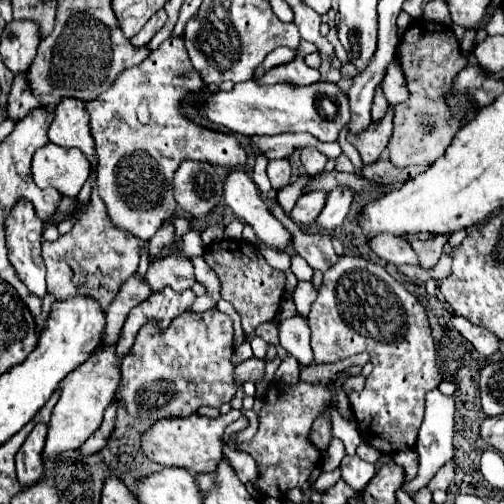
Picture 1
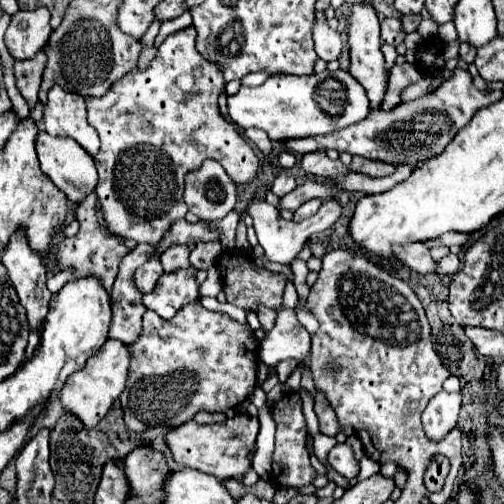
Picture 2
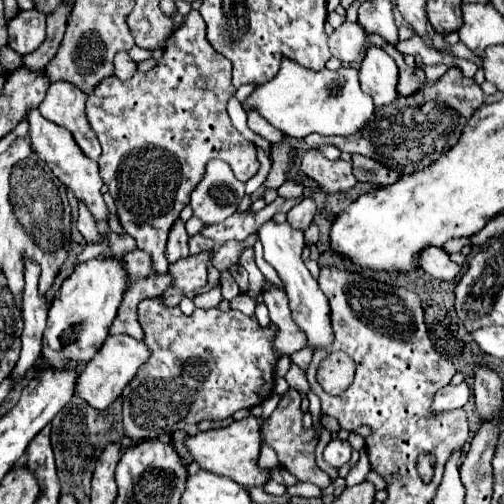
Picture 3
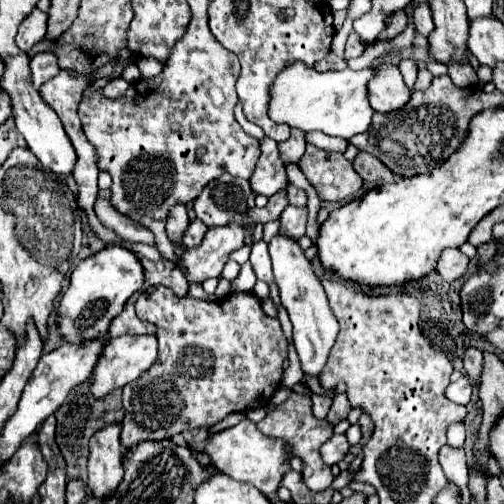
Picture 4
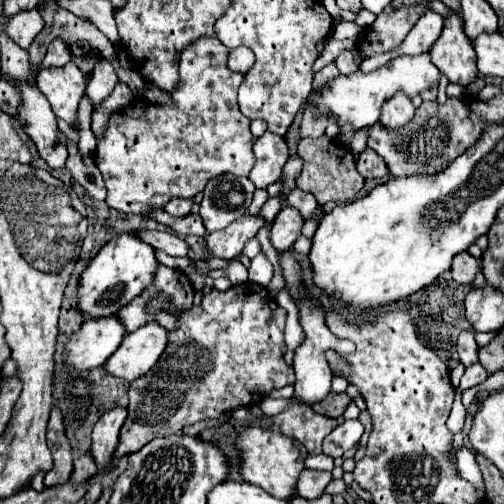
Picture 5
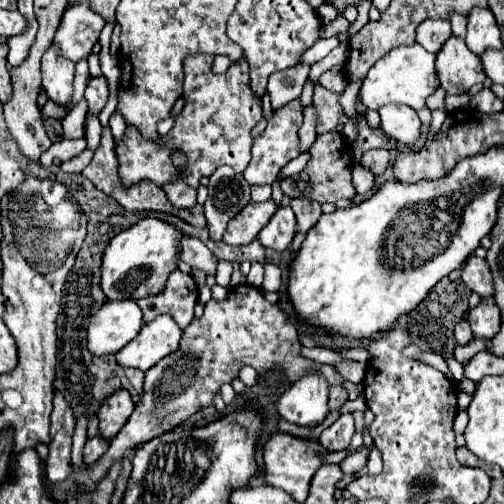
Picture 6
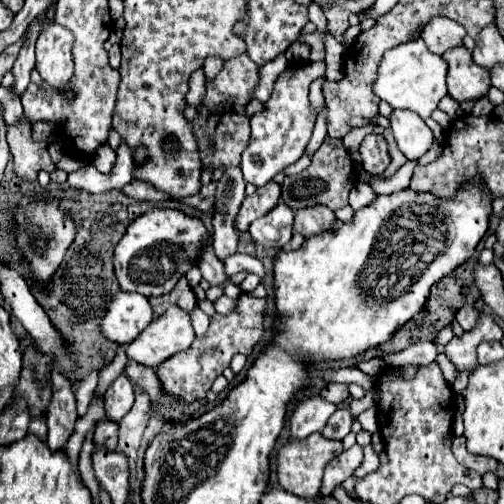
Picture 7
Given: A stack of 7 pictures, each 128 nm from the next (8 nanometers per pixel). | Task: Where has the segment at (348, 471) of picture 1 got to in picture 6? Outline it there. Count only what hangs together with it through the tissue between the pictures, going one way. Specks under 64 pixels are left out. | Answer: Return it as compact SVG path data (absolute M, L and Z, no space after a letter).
M342 414L332 426L328 426L318 442L326 448L326 450L346 450L350 446L350 440L356 432L356 426L354 426L354 418L352 414Z

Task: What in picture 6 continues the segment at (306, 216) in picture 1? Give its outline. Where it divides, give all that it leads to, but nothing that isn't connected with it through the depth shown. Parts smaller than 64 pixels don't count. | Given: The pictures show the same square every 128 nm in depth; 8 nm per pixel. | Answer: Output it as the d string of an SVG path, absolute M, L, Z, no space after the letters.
M280 206L276 214L270 218L266 228L260 230L258 240L264 248L272 248L276 252L284 252L296 234L296 218L290 206Z

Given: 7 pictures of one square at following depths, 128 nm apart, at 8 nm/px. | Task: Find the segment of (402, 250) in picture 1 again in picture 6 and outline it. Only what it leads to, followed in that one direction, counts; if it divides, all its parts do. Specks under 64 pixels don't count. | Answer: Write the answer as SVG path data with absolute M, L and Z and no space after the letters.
M468 256L468 262L464 264L464 270L462 270L462 282L472 290L472 292L478 292L482 298L488 298L492 296L492 274L490 274L490 268L486 264L484 258L478 258L478 256Z

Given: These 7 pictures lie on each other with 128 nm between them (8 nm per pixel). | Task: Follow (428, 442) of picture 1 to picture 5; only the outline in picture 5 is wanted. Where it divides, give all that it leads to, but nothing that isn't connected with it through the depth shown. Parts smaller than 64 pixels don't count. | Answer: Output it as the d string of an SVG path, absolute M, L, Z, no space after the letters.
M474 364L472 368L466 368L466 372L462 374L462 378L460 378L460 390L468 390L468 388L472 388L476 384L482 384L486 378L488 378L486 370L480 364Z

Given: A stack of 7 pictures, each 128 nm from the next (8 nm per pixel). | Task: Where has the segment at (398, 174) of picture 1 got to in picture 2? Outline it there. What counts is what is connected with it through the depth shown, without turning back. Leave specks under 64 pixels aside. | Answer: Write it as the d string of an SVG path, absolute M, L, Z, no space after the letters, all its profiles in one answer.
M354 156L352 164L350 164L352 172L360 172L366 176L390 176L394 172L394 168L396 168L394 164L380 162L380 160L368 160L362 156Z

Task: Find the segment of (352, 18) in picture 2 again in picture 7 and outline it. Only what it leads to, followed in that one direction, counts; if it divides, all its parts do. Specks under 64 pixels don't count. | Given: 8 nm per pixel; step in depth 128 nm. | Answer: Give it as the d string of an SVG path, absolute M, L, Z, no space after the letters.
M392 110L388 120L398 142L398 148L404 152L408 160L418 160L432 146L432 130L416 112Z

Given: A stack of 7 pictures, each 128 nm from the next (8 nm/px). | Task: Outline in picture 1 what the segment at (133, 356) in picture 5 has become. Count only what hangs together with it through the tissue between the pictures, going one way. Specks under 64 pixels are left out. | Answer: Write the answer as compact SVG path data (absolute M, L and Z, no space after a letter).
M116 346L102 348L88 358L88 364L82 364L62 380L62 394L56 402L50 422L48 422L48 436L46 446L42 452L44 462L54 462L68 450L78 450L102 424L102 416L106 406L116 398L116 390L120 386L120 366L116 360Z

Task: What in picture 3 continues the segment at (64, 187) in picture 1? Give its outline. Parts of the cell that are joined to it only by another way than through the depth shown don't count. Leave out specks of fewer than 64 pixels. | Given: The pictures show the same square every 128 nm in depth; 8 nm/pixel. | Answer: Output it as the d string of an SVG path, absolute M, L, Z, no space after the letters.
M30 110L28 120L30 120L28 138L32 140L32 148L40 156L40 160L44 160L48 164L48 168L52 170L52 174L68 190L72 190L78 200L82 200L88 206L88 210L92 212L92 216L96 216L96 220L108 220L108 210L106 210L106 204L100 194L100 188L104 182L98 174L98 162L88 160L88 156L84 156L84 152L80 152L80 148L76 148L72 134L56 124L50 124L38 110Z

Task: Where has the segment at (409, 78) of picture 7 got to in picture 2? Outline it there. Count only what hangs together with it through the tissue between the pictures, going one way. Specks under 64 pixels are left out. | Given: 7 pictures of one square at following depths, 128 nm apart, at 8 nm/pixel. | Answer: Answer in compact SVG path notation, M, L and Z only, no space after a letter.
M344 70L310 76L276 74L270 76L262 86L240 86L234 96L228 96L228 114L230 120L242 130L260 128L270 140L280 142L328 134L364 120L364 116L368 116L368 96L356 78Z

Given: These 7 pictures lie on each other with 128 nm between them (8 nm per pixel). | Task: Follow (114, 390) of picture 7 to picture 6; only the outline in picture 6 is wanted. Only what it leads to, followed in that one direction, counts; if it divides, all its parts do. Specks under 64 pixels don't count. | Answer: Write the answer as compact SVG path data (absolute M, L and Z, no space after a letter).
M118 390L114 396L110 396L98 410L98 436L104 440L112 440L126 424L132 410L134 402L128 392Z

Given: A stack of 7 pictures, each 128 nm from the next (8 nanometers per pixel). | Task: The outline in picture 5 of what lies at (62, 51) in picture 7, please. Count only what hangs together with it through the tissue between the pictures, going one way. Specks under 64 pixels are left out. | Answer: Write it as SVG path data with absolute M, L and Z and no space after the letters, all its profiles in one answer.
M74 62L62 68L46 68L38 72L38 88L52 104L58 118L74 124L80 98L86 94L86 72L82 72Z

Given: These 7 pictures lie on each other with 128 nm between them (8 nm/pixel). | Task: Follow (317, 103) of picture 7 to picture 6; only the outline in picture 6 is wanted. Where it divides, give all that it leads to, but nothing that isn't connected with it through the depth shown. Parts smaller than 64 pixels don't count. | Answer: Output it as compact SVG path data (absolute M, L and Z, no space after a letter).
M308 106L304 110L304 124L300 126L300 154L306 152L314 140L316 140L316 112L314 106Z

